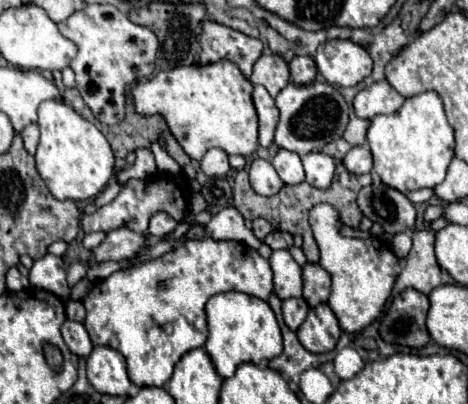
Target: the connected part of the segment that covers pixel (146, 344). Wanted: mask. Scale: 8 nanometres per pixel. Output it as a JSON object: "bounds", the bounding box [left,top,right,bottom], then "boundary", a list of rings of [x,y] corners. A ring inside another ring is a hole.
{"bounds":[82,240,272,386],"boundary":[[[188,240],[156,260],[118,270],[94,284],[82,302],[86,308],[84,326],[94,346],[110,346],[126,358],[128,376],[136,386],[166,386],[174,364],[188,350],[206,342],[206,300],[232,290],[268,300],[272,294],[268,260],[240,242]]]}

